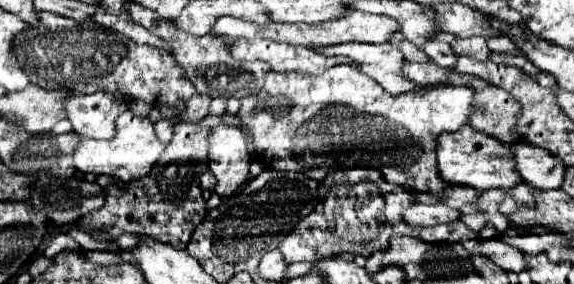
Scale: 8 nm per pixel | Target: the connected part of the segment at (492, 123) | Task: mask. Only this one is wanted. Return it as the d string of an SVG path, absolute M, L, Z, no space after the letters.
M472 76L468 88L474 90L474 108L470 116L470 126L478 132L500 138L502 142L516 142L518 132L514 128L518 104L514 98L488 82Z

